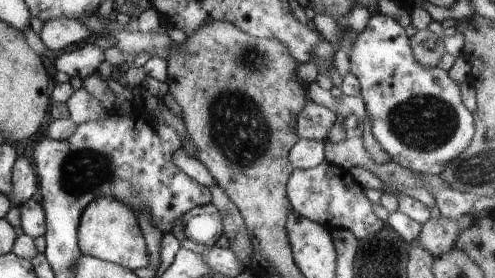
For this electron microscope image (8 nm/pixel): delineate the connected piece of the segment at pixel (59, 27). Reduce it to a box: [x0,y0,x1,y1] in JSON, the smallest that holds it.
[39,17,94,55]

